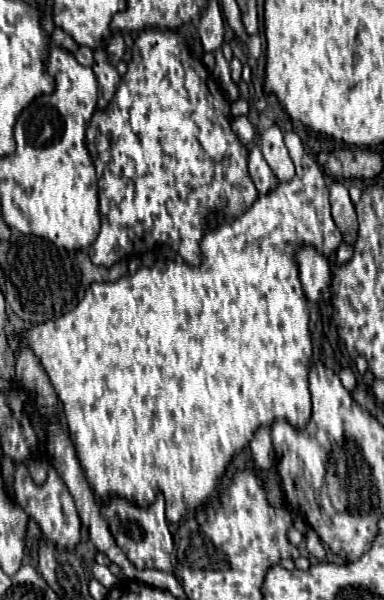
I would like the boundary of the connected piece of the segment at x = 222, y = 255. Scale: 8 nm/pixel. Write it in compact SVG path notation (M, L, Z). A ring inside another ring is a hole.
M287 132L287 134L285 134L285 144L287 144L287 148L289 148L291 160L295 162L295 170L297 170L295 176L293 176L293 180L291 180L291 182L281 182L281 184L277 184L275 190L271 190L269 194L261 194L261 196L253 202L253 206L251 206L247 212L243 212L239 218L229 220L229 222L223 222L223 224L219 224L219 226L213 228L213 230L207 230L205 236L203 236L203 240L201 240L201 254L203 254L203 258L201 258L201 264L199 264L199 266L189 266L189 264L185 264L185 262L175 262L175 260L159 260L151 267L141 267L135 274L123 276L123 278L117 280L117 282L93 282L93 286L89 286L89 290L85 292L83 300L73 308L73 312L67 312L67 314L63 314L63 316L59 316L59 318L55 318L55 320L37 324L37 326L33 326L33 328L29 328L29 330L25 330L25 332L21 332L21 334L17 336L17 342L19 342L19 344L25 344L27 348L33 350L35 358L39 360L39 364L43 366L43 370L47 372L47 376L49 376L49 380L51 380L51 386L53 386L55 392L57 392L57 398L59 398L59 402L61 402L61 406L63 406L63 414L65 414L65 418L67 418L69 434L71 434L71 438L73 438L73 446L75 446L75 452L77 452L77 460L79 460L79 464L81 464L81 468L83 468L83 472L85 472L85 478L87 478L87 482L89 482L89 486L91 486L91 490L93 490L93 496L95 496L95 500L97 500L99 504L107 502L111 496L117 496L117 498L125 498L125 500L129 500L129 502L133 502L133 504L137 504L137 506L146 507L155 501L157 494L161 490L163 496L165 496L165 514L167 514L167 520L169 520L169 522L181 522L181 518L185 518L189 510L199 508L199 506L207 500L207 496L215 490L215 484L219 482L221 474L225 472L229 460L231 460L237 452L241 452L241 450L251 442L251 438L253 438L253 434L257 432L257 428L261 428L261 426L271 426L271 422L275 422L275 420L279 420L279 418L283 418L283 420L291 422L293 426L301 428L301 426L305 426L305 422L309 420L309 414L311 414L311 398L309 398L309 384L307 384L307 366L309 366L309 358L311 358L309 310L307 310L305 294L303 294L303 288L301 288L301 282L299 282L299 270L297 270L297 266L295 266L295 262L293 262L293 252L295 252L295 246L313 244L317 250L321 250L321 254L329 256L331 252L337 250L337 246L343 242L343 238L341 238L341 232L337 230L337 226L335 226L335 222L333 222L333 218L331 218L329 190L327 190L327 186L325 186L325 176L323 176L321 166L317 164L317 160L315 160L311 154L305 152L305 148L303 148L303 144L301 144L301 140L299 140L299 136L297 136L295 132Z

